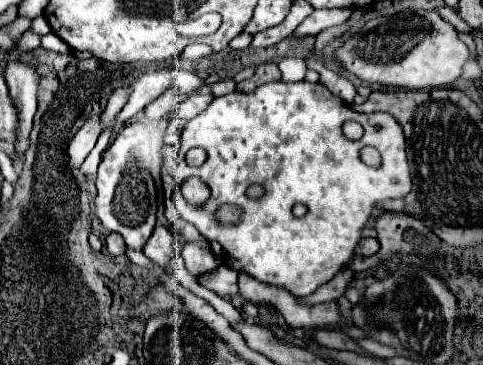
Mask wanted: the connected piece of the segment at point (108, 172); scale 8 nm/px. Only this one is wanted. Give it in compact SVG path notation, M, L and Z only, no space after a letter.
M143 120L143 122L131 122L127 126L123 126L113 144L103 152L101 164L99 164L99 174L97 174L97 198L95 198L95 216L99 218L103 228L111 228L111 232L117 232L123 236L125 244L131 248L143 248L143 244L147 242L147 236L151 236L153 228L155 228L155 212L157 212L157 188L155 188L155 180L149 172L149 146L151 146L151 134L157 134L157 138L161 140L161 136L165 134L165 120Z

